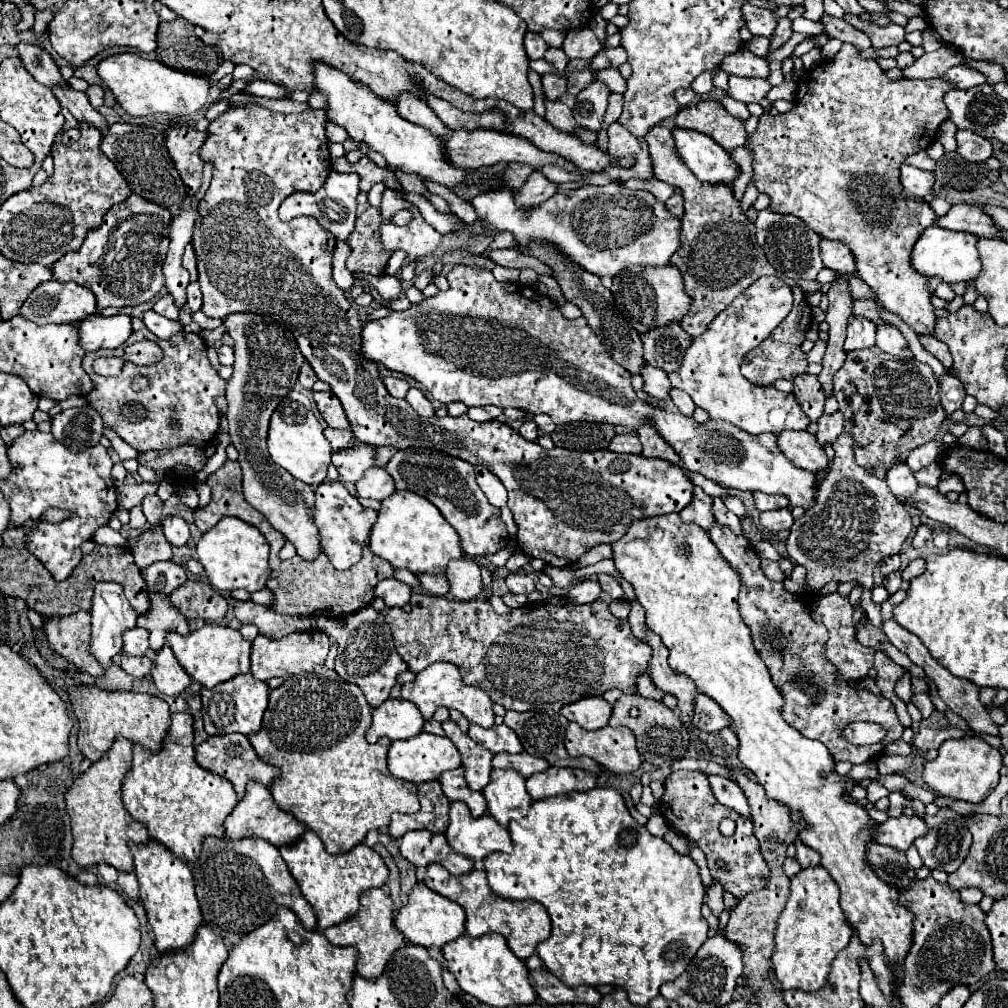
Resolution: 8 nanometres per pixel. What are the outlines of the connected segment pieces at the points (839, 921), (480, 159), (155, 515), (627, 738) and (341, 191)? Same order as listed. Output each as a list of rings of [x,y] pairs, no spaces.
[[[822,866],[800,870],[800,874],[792,878],[790,896],[778,918],[778,928],[774,934],[776,954],[772,956],[772,968],[782,990],[814,992],[826,986],[832,960],[848,946],[850,938],[852,926],[840,906],[838,884]]]
[[[458,130],[452,132],[452,136],[446,138],[446,154],[450,154],[450,160],[456,166],[468,166],[468,168],[482,168],[482,166],[490,166],[496,162],[520,162],[520,164],[528,164],[532,168],[540,168],[546,164],[554,164],[554,166],[562,166],[564,170],[570,172],[578,172],[578,166],[558,154],[550,154],[550,152],[542,152],[538,150],[530,140],[522,138],[522,136],[514,136],[514,134],[506,134],[506,132],[494,132],[494,130],[476,130],[474,134]]]
[[[156,494],[148,495],[142,502],[142,510],[150,528],[158,528],[162,520],[162,504],[164,502]]]
[[[570,722],[568,730],[566,730],[564,746],[566,746],[570,756],[588,756],[588,758],[596,760],[598,764],[602,764],[608,772],[614,772],[614,774],[632,774],[642,764],[640,754],[636,750],[636,738],[634,738],[634,732],[630,728],[606,726],[606,728],[590,732],[590,730],[584,730],[582,726]]]
[[[330,172],[330,178],[326,180],[326,186],[322,186],[322,190],[318,192],[294,192],[290,194],[278,214],[282,222],[290,222],[292,218],[298,216],[312,216],[316,218],[326,230],[330,230],[338,240],[346,242],[350,238],[350,234],[354,232],[354,222],[356,222],[356,196],[360,194],[360,176],[358,174],[342,174],[342,172]]]

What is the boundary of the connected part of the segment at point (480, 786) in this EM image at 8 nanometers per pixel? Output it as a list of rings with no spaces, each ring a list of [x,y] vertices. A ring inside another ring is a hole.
[[[446,720],[442,722],[442,728],[446,732],[446,736],[454,742],[454,746],[458,748],[460,756],[462,756],[462,766],[466,768],[466,782],[472,790],[484,790],[488,780],[490,780],[490,772],[492,772],[492,754],[490,750],[486,750],[484,746],[478,746],[474,740],[468,738],[468,734],[464,734],[456,722]]]

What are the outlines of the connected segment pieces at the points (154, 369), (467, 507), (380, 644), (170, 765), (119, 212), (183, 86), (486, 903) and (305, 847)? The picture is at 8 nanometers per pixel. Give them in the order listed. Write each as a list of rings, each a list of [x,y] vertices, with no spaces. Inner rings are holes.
[[[142,328],[132,332],[124,345],[142,340],[156,341],[164,350],[164,358],[152,366],[136,366],[132,362],[124,362],[122,374],[114,378],[98,376],[92,370],[92,362],[100,356],[122,356],[124,350],[98,350],[94,354],[86,354],[82,360],[84,370],[94,382],[94,390],[88,394],[90,406],[94,406],[106,426],[110,426],[124,442],[128,442],[138,452],[148,450],[170,450],[176,446],[190,444],[206,448],[220,428],[220,412],[216,406],[216,398],[224,396],[226,380],[218,376],[210,360],[206,358],[206,344],[198,334],[178,332],[172,340],[160,340],[150,330]],[[138,374],[150,378],[150,388],[142,392],[134,392],[130,388],[130,380]],[[176,420],[180,428],[172,430],[170,422]]]
[[[406,448],[398,450],[390,458],[386,470],[394,478],[396,490],[416,492],[428,498],[442,512],[448,524],[458,532],[462,540],[462,550],[470,558],[496,554],[498,550],[508,546],[508,530],[500,518],[500,510],[488,502],[488,498],[476,484],[472,464],[430,448]]]
[[[370,606],[346,616],[346,626],[340,626],[336,620],[328,620],[328,618],[316,618],[316,624],[318,624],[316,628],[318,632],[324,632],[336,640],[338,646],[336,672],[340,674],[340,678],[358,684],[372,708],[386,702],[392,686],[396,684],[396,676],[404,672],[408,666],[394,648],[392,634],[384,622],[384,616]]]
[[[188,712],[172,714],[172,726],[164,742],[164,750],[150,754],[138,744],[134,746],[134,762],[122,782],[122,802],[130,816],[142,822],[150,838],[170,848],[176,858],[196,862],[208,836],[224,838],[224,820],[238,804],[232,784],[194,762],[192,716]]]
[[[132,194],[128,200],[114,204],[106,212],[102,224],[88,232],[84,244],[76,252],[68,252],[52,264],[52,278],[58,282],[72,280],[92,290],[98,310],[108,306],[122,308],[144,304],[152,300],[164,286],[162,262],[168,254],[170,222],[172,216],[168,210]]]
[[[114,54],[98,64],[98,74],[104,84],[114,92],[118,104],[132,116],[146,114],[172,114],[172,116],[188,116],[204,106],[210,94],[208,76],[174,70],[170,66],[160,64],[158,60],[146,60],[138,54]]]
[[[430,864],[426,870],[426,878],[424,884],[438,892],[440,896],[446,896],[448,900],[454,900],[456,904],[464,906],[466,910],[466,934],[474,936],[474,938],[482,938],[486,934],[500,934],[506,938],[510,950],[520,958],[526,960],[536,952],[536,946],[540,942],[544,942],[546,938],[550,938],[550,918],[548,912],[542,904],[532,902],[532,900],[504,900],[500,896],[496,896],[492,892],[492,888],[488,886],[488,878],[484,870],[470,870],[464,876],[452,876],[446,868],[442,868],[440,864]]]
[[[306,830],[294,844],[280,848],[280,854],[286,860],[290,874],[296,878],[302,896],[314,908],[318,930],[326,930],[354,918],[360,910],[360,896],[370,888],[384,886],[390,876],[384,860],[370,846],[360,844],[348,854],[328,854],[322,840],[312,830]]]

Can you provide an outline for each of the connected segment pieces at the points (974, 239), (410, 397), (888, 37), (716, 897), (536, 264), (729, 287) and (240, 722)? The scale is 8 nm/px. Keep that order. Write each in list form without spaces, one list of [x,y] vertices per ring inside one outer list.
[[[930,226],[930,228],[926,228],[926,232],[922,232],[922,236],[918,238],[918,242],[914,246],[912,266],[924,276],[928,276],[928,278],[940,276],[948,284],[960,282],[960,280],[970,282],[982,270],[982,262],[980,262],[976,244],[978,244],[978,236],[974,236],[974,234],[952,232],[952,230],[942,230],[938,226]]]
[[[412,388],[412,390],[406,394],[406,401],[420,416],[428,416],[428,418],[434,416],[434,406],[432,406],[432,402],[422,394],[422,390]]]
[[[844,16],[850,24],[854,24],[858,30],[862,30],[874,48],[886,48],[886,46],[898,46],[905,41],[906,32],[904,32],[904,26],[900,24],[886,24],[886,26],[878,26],[874,22],[862,22],[860,18],[854,18],[854,16]]]
[[[712,880],[712,884],[710,884],[710,888],[708,888],[708,892],[706,892],[706,904],[712,908],[712,914],[716,916],[716,918],[720,918],[720,912],[724,910],[724,900],[722,900],[722,886],[720,886],[720,882],[716,882],[716,880]]]
[[[518,248],[494,250],[494,252],[490,252],[490,258],[492,258],[496,264],[504,266],[504,268],[518,268],[518,270],[522,270],[522,268],[532,268],[532,270],[536,270],[538,274],[552,276],[550,266],[546,266],[544,262],[540,262],[540,260],[534,258],[534,256],[528,256],[528,254],[520,252]]]
[[[654,126],[654,130],[650,130],[646,136],[646,142],[650,146],[654,174],[662,182],[678,186],[686,200],[680,236],[682,244],[680,250],[672,256],[672,264],[682,272],[686,292],[692,296],[692,306],[686,318],[682,318],[680,326],[688,330],[692,338],[696,338],[704,334],[708,324],[760,276],[772,274],[786,282],[788,278],[784,278],[768,264],[764,250],[756,242],[756,226],[744,214],[740,200],[734,198],[732,188],[726,184],[706,184],[694,178],[694,174],[678,156],[672,130]]]
[[[252,674],[234,676],[228,682],[222,682],[214,688],[202,688],[202,718],[204,718],[204,730],[208,736],[216,734],[230,734],[230,732],[242,732],[252,734],[258,732],[262,726],[262,714],[268,706],[268,694],[270,688],[266,682],[258,682],[252,678]]]

